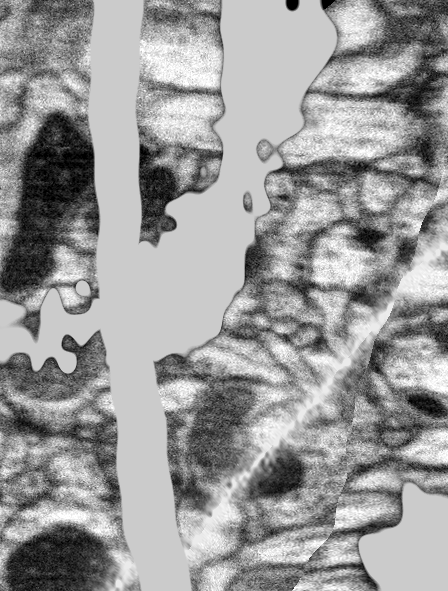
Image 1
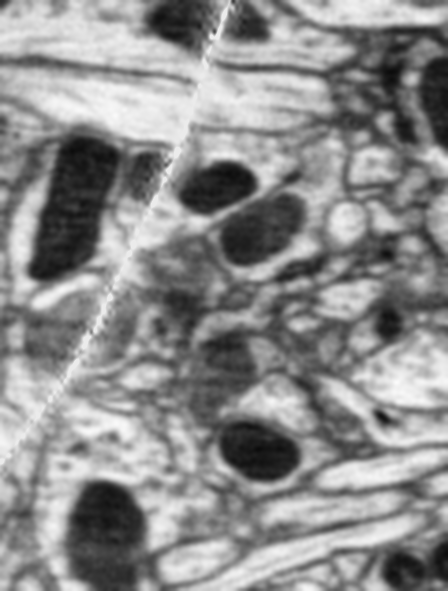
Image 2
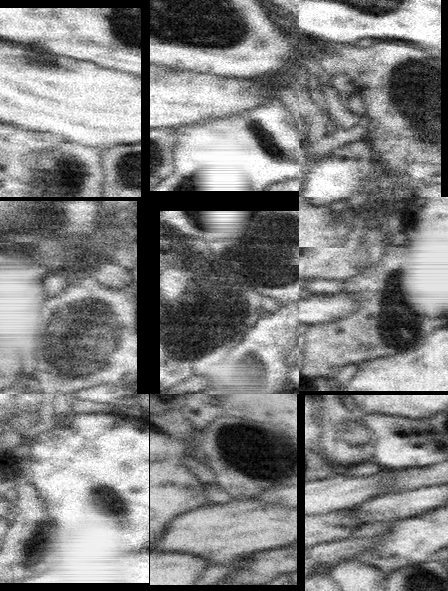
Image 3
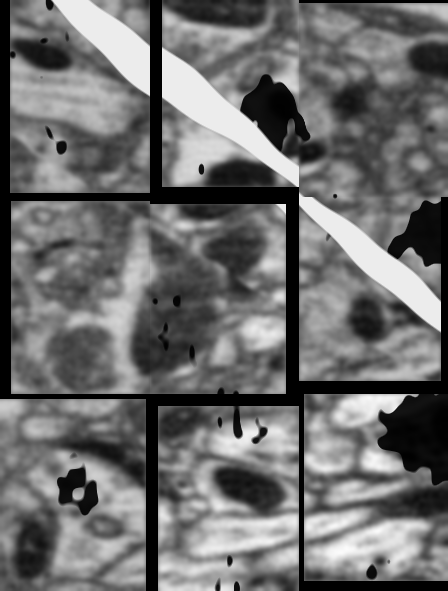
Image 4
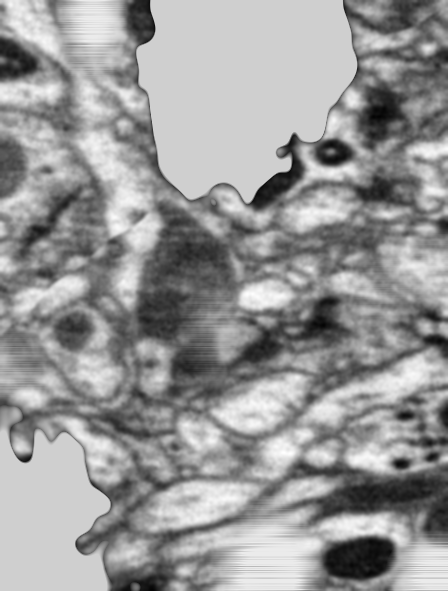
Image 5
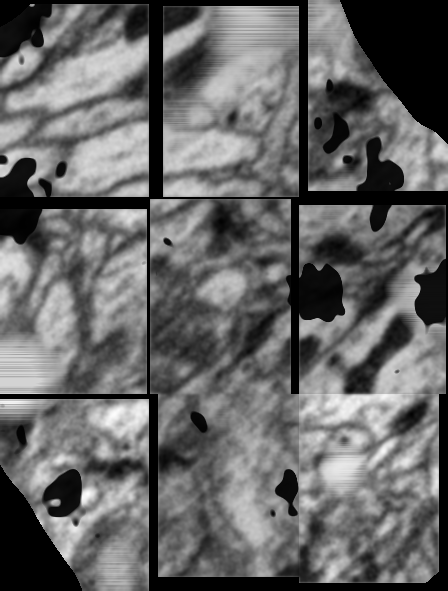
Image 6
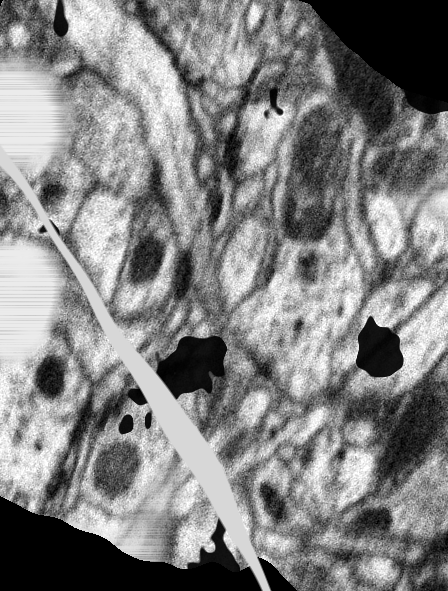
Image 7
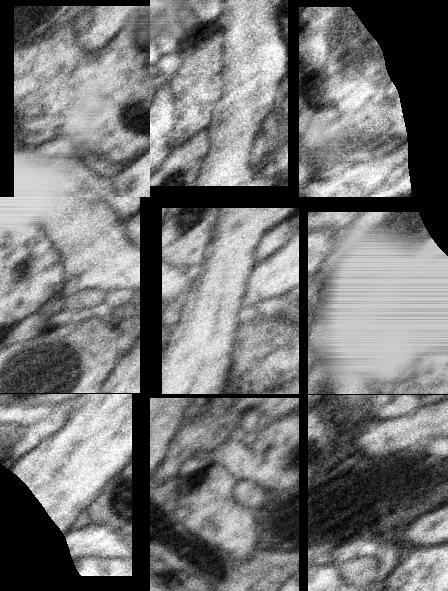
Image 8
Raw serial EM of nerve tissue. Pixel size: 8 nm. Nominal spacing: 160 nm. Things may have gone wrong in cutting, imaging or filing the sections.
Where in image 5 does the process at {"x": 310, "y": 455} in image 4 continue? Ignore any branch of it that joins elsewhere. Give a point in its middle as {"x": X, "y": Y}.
{"x": 326, "y": 453}

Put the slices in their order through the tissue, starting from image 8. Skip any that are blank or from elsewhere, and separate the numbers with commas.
8, 7, 6, 5, 4, 3, 2, 1

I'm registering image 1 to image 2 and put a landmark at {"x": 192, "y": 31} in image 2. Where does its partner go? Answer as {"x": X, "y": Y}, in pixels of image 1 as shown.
{"x": 205, "y": 40}

